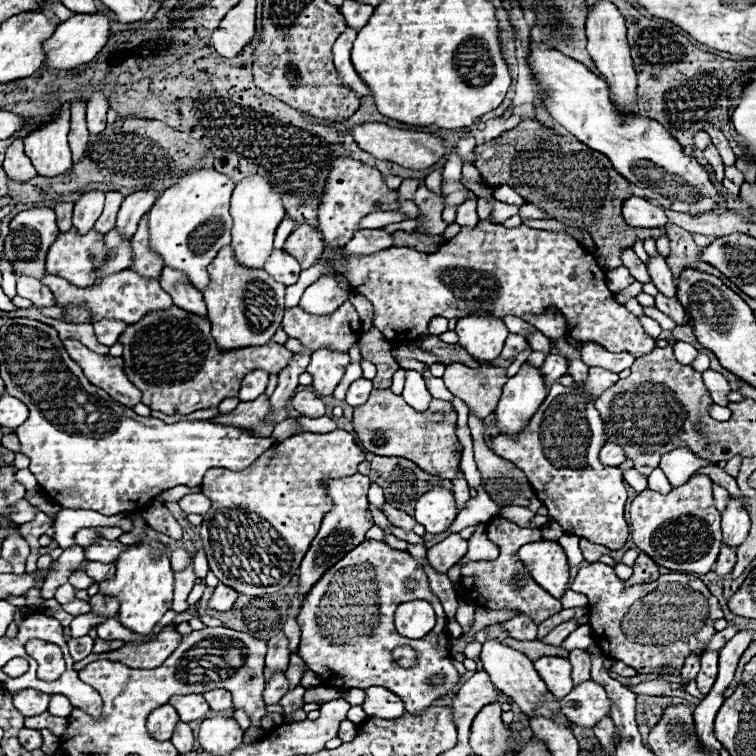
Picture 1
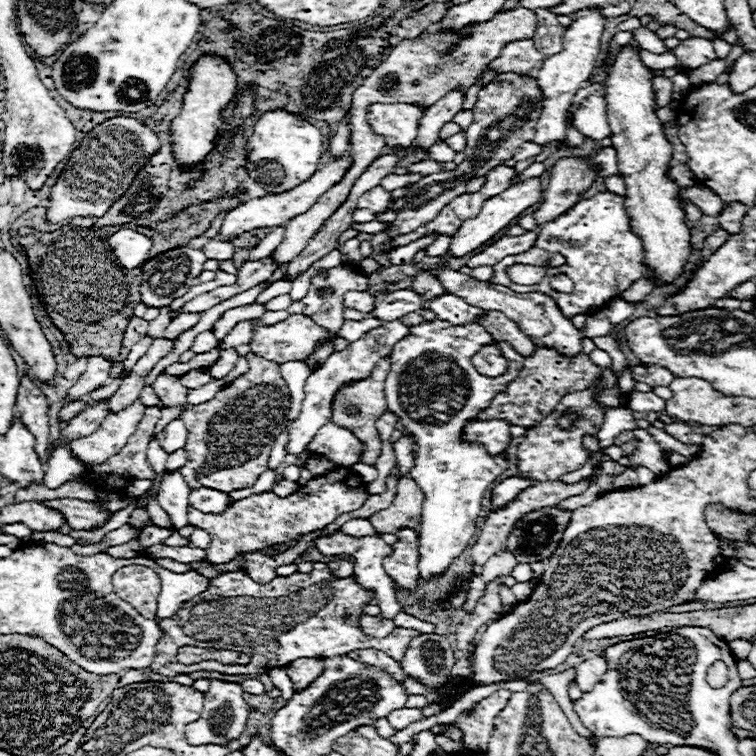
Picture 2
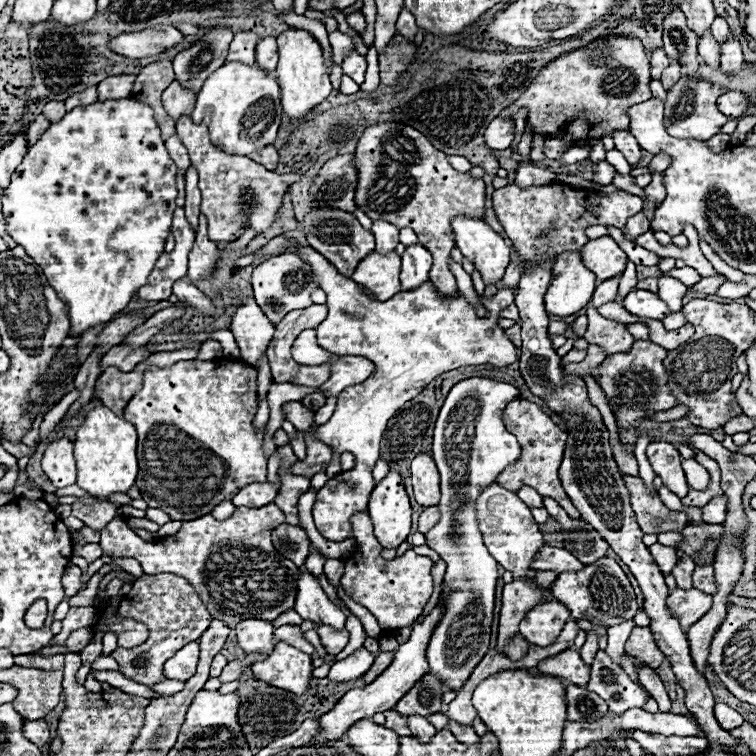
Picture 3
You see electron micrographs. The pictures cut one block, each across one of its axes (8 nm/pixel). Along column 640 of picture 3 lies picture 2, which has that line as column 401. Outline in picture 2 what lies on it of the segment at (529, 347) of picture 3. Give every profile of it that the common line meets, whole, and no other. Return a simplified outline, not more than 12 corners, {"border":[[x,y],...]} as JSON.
{"border":[[400,530],[384,570],[396,588],[418,586],[416,530]]}

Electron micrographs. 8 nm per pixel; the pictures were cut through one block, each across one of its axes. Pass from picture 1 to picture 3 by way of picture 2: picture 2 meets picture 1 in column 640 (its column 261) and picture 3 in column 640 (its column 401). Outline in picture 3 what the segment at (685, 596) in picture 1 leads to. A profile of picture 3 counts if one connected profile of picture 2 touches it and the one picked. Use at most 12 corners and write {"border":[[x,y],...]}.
{"border":[[632,632],[626,652],[650,668],[666,658],[650,632]]}

